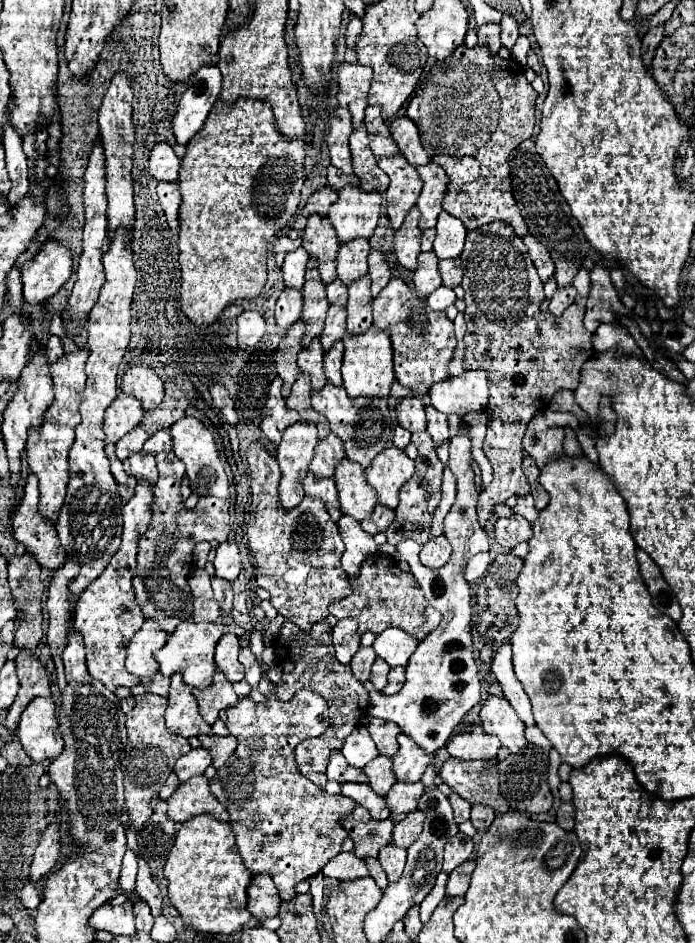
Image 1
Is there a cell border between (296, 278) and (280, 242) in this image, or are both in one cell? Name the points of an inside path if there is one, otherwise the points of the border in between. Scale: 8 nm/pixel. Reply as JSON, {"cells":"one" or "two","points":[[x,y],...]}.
{"cells":"two","points":[[282,268],[287,253],[289,251],[292,251],[293,249],[298,249],[300,246],[302,246]]}

